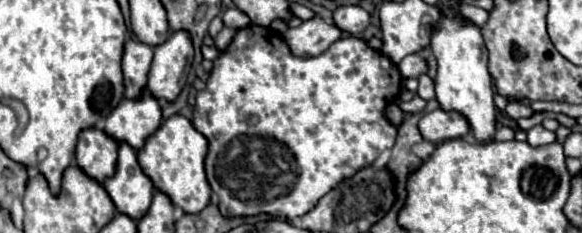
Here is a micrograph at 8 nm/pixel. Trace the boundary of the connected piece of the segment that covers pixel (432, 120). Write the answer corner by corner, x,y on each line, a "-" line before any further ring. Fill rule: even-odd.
435,109
421,117
419,131
425,141
439,143
443,139
457,139
469,133
467,121
459,113
449,113
443,109

